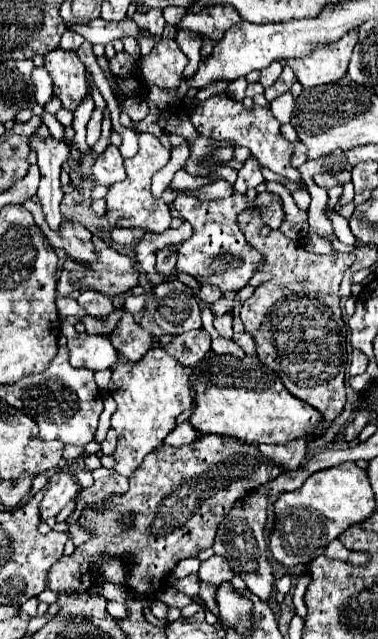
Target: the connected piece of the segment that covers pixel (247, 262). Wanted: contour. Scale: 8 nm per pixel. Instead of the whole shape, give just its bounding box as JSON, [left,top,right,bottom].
[174,191,284,292]

